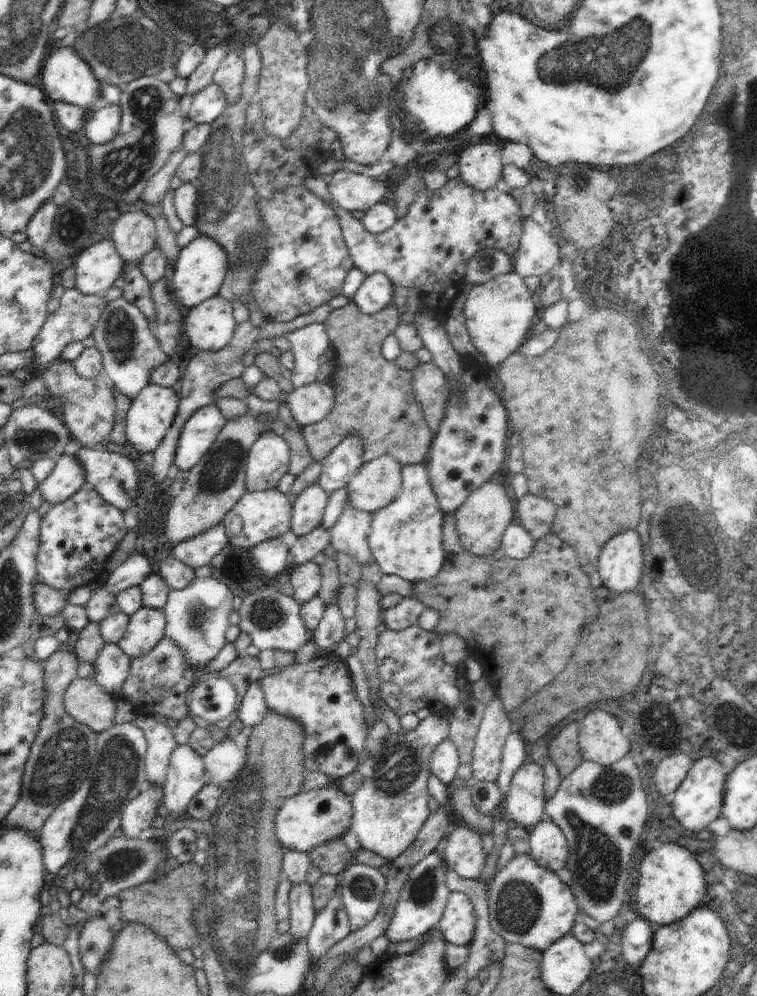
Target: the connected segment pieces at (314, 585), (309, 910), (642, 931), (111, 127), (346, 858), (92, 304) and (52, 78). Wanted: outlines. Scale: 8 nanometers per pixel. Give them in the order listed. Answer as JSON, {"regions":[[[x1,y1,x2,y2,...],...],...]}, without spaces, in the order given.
{"regions":[[[312,561,291,568,290,582,294,588,294,598,303,605,314,598,321,589,321,566]],[[306,880,293,884,289,890,289,913,291,918,289,931,296,940,307,936,317,915,313,907,311,888,311,884,308,884]],[[640,916,621,929,617,939,622,944,622,955,626,963,640,966,653,945,655,927,648,919]],[[102,103,92,118,85,124,84,134,94,145,110,142,116,135,121,123,119,105]],[[340,837,317,846,309,853,309,855,313,866,320,868,323,874,340,876,350,866,350,864,354,862,355,854,348,849,348,846,344,843,343,838]],[[76,286,66,289,62,297,59,298,59,302,58,309,47,316,46,322,42,325,33,342,34,366,48,366,51,362,60,360,61,352,67,344,88,338,94,332,107,305,104,297,96,294,84,294]],[[58,47,50,51,46,64,42,68,43,91,48,100,67,102,81,106,83,109,94,106,100,98,101,86,96,80,90,65,73,49,73,47]]]}

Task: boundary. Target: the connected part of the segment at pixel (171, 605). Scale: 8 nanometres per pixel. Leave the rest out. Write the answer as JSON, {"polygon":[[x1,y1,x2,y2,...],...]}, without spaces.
{"polygon":[[195,576,182,590,168,593,162,608,166,619,165,636,181,648,185,662,192,669,196,668,197,671,206,668,228,643,228,616,233,610,233,598,230,588,213,576,205,579]]}

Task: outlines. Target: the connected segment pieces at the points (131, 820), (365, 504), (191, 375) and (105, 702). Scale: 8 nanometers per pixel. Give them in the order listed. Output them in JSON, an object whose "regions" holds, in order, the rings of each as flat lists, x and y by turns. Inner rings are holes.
{"regions":[[[146,785,143,791,136,795,121,816,121,829,128,838,141,838,148,828,152,827,158,808,164,802,163,788,158,785]],[[382,455,363,463,347,484,347,502,358,510,375,513,401,493,403,465,393,456]],[[340,294,338,297,334,297,329,303,320,305,312,312,305,315,297,316,293,321,286,323,279,323,275,320,264,320,262,326,256,326,251,320,243,322,237,325,231,341,219,351,200,351,189,362,187,369,181,376,182,388,179,394,180,400,177,408,176,416,164,435,164,438,160,441,158,448,154,450,154,460,148,469,150,476,156,476,156,482,162,482,168,474,168,468,172,466,174,455,176,452,177,442,182,432,185,422,196,412,199,408,206,406,208,403,212,403,215,398,216,391,224,386,228,381,232,379,240,379,246,372,247,367,244,366,242,358,246,356,246,352,252,348,254,342,261,340,262,338,280,338,280,336,286,336,292,331,304,328,312,323,325,323,328,320,330,314,334,309,343,308,352,299,346,298,346,296]],[[76,677,66,689,63,696,63,705,66,712,76,719,76,722,86,725,96,734,108,730,114,726,114,716,116,716,116,699,103,691,103,688,91,678]]]}

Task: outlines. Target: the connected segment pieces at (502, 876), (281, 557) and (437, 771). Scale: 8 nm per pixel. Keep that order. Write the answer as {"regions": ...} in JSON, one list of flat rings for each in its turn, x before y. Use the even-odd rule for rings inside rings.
{"regions":[[[516,855,496,873,488,896,490,926,507,944,520,943,544,952,579,921,580,910,571,888,556,873,542,868,531,855]],[[282,537,258,543,250,551,252,562,268,579,277,578,291,567,289,549]],[[446,737,432,753,429,767,431,774,437,776,445,785,451,786,452,780,457,776,459,765,459,752,456,745]]]}

